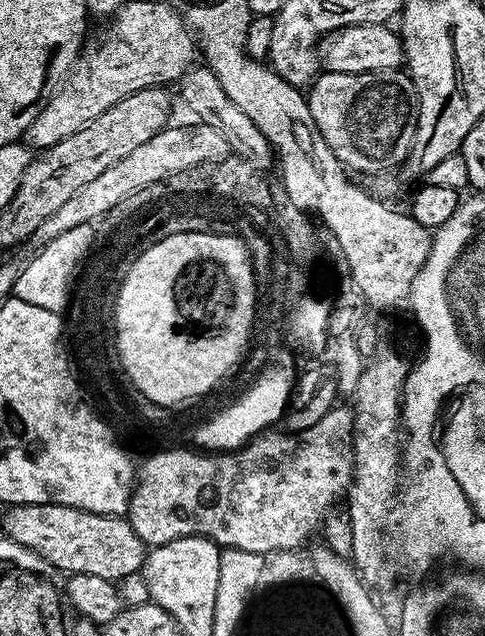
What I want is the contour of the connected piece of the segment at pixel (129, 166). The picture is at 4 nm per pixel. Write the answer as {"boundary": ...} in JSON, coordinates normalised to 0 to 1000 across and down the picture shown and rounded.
{"boundary":[[[425,193],[400,195],[355,195],[324,212],[315,212],[307,225],[291,225],[291,231],[280,231],[268,244],[258,244],[258,250],[241,250],[233,263],[208,269],[200,281],[175,288],[175,294],[167,294],[167,300],[159,300],[151,313],[140,313],[122,330],[109,332],[109,338],[101,338],[101,344],[93,344],[85,357],[76,357],[70,377],[95,382],[118,376],[118,369],[130,369],[142,357],[202,349],[262,308],[307,294],[309,289],[340,285],[344,278],[363,275],[375,266],[402,266],[410,259],[437,263],[466,252],[480,234],[470,214],[456,203]]]}

